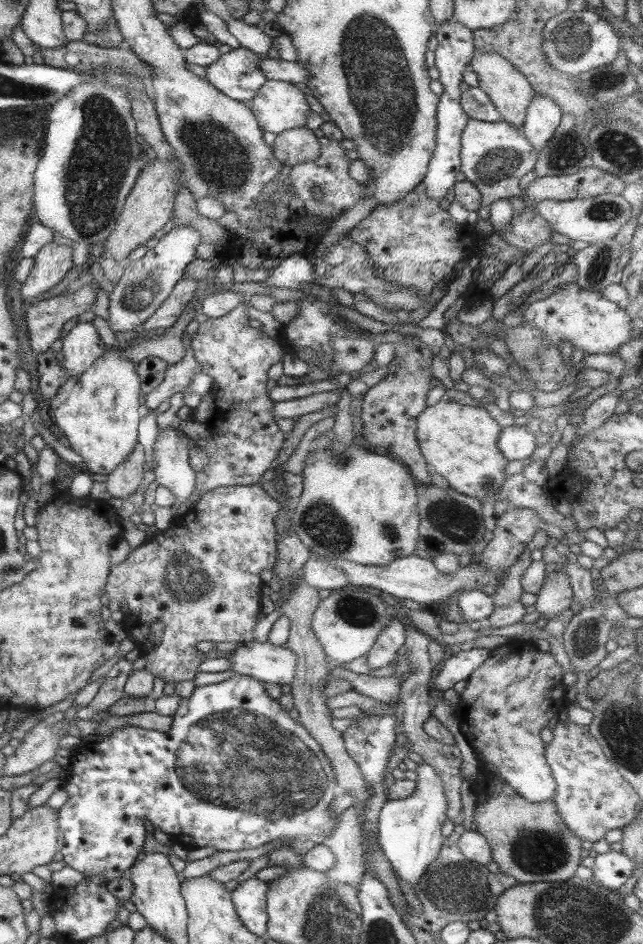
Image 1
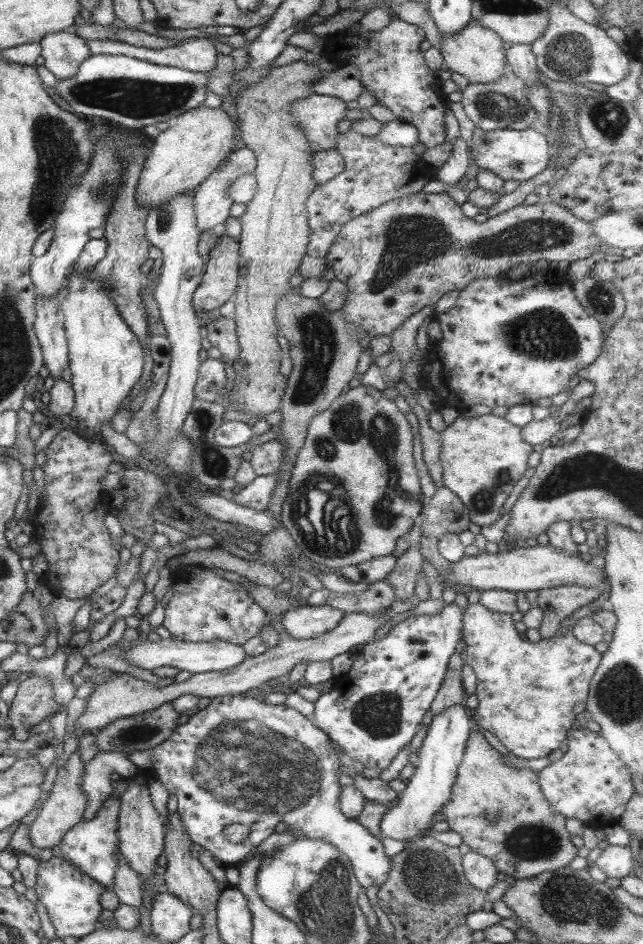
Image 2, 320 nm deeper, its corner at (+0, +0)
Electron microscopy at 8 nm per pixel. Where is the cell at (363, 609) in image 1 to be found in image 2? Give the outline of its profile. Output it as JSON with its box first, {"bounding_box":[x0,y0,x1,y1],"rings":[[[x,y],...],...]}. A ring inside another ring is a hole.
{"bounding_box":[279,604,344,639],"rings":[[[302,604],[285,611],[279,616],[279,621],[291,639],[311,639],[331,630],[344,614],[342,610],[325,604]]]}

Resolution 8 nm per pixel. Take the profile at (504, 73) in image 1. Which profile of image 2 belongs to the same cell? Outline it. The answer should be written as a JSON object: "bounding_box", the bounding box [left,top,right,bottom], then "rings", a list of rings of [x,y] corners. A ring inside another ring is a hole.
{"bounding_box":[439,19,507,84],"rings":[[[469,19],[461,30],[451,34],[439,33],[440,55],[445,66],[451,72],[464,76],[471,84],[487,84],[500,79],[500,76],[507,74],[507,62],[504,53],[502,38],[496,32],[481,26],[475,19]]]}

